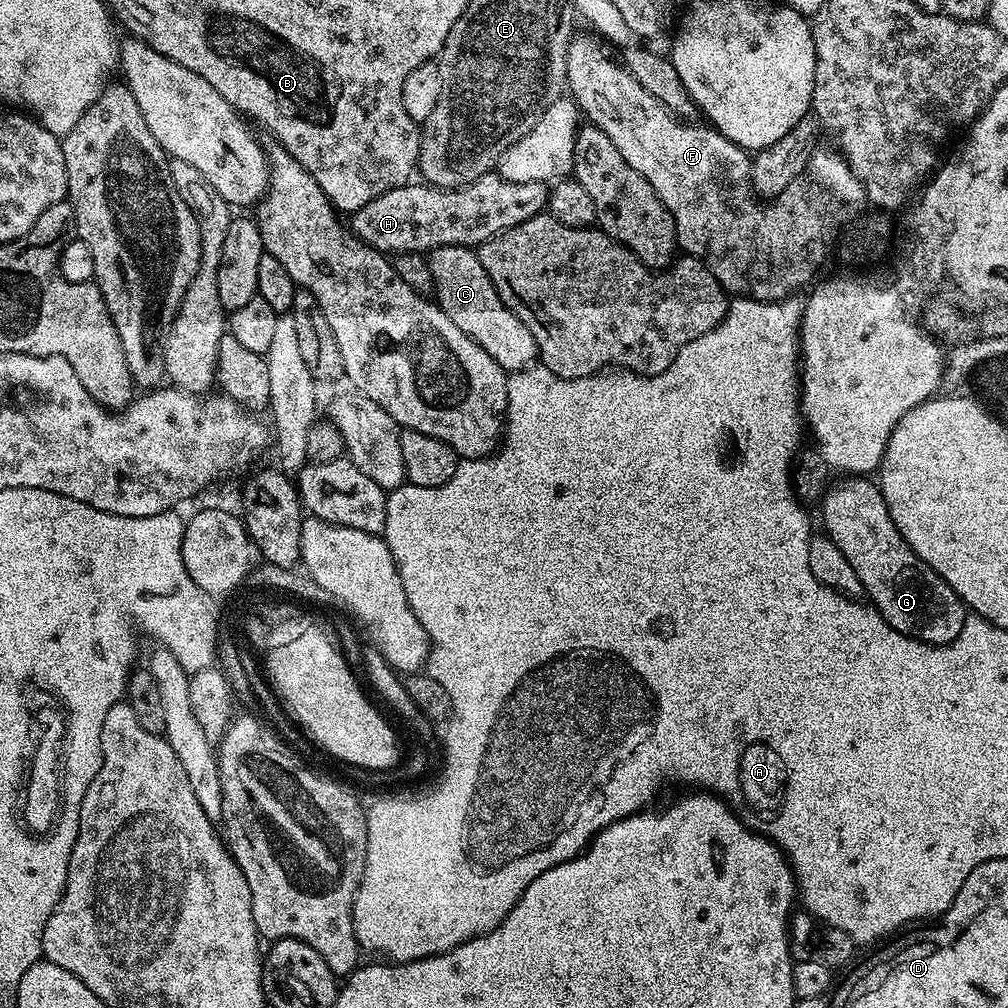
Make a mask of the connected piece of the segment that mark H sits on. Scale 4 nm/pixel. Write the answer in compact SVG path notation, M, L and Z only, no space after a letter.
M495 171L488 172L482 178L470 182L461 188L434 188L427 182L409 182L401 188L386 190L374 202L366 202L358 211L351 213L350 231L373 248L376 252L397 254L403 252L431 253L433 248L442 246L462 246L472 248L484 243L507 228L518 226L530 218L541 215L548 207L549 185L545 182L510 182Z

